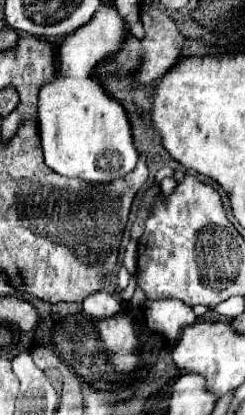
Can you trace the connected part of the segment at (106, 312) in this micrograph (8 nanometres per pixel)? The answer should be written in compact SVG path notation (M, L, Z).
M95 291L83 299L83 311L91 317L107 319L121 311L121 301L107 291Z

